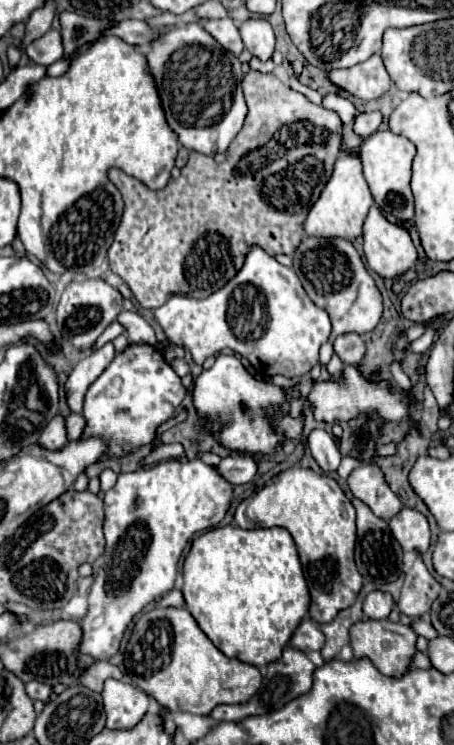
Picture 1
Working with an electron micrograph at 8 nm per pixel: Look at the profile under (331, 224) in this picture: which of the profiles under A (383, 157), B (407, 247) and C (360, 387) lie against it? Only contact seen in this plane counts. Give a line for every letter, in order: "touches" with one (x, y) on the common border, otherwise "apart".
A: touches (365, 179)
B: touches (363, 224)
C: apart

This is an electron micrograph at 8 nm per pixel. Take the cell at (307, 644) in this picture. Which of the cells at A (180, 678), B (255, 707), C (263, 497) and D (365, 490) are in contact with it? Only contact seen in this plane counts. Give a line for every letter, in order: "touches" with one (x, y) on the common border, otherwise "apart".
A: apart
B: touches (297, 649)
C: touches (314, 620)
D: apart

